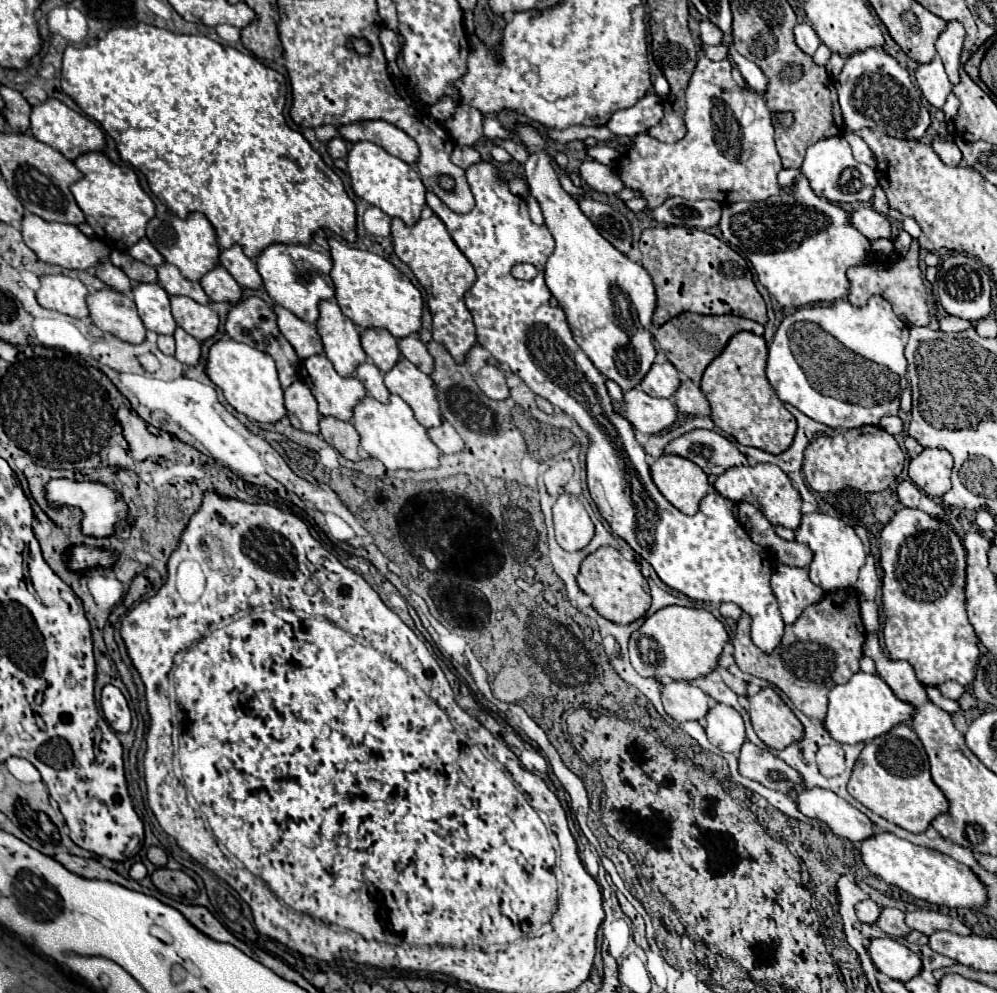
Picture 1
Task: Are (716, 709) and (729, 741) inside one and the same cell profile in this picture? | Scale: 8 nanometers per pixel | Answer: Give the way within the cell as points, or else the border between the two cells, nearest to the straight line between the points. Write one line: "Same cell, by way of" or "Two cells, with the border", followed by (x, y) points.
Same cell, by way of (726, 725)

